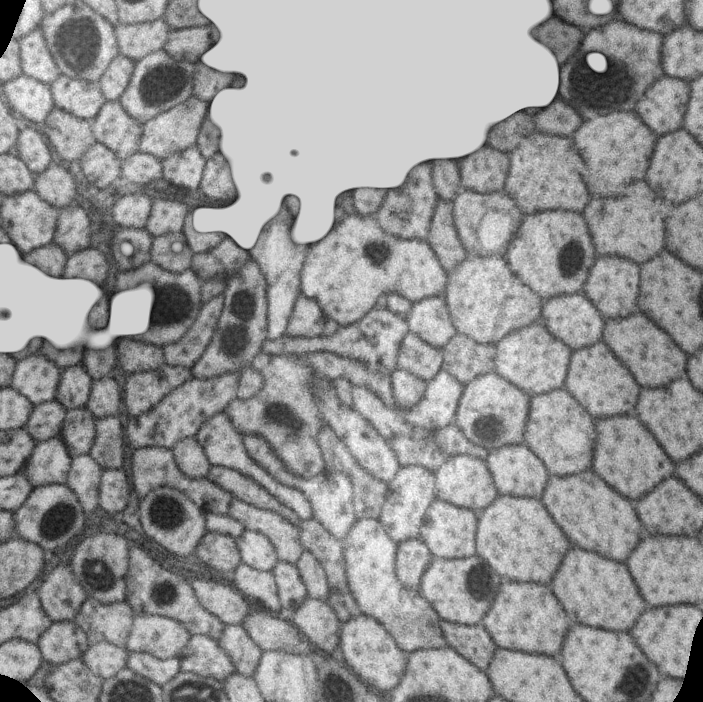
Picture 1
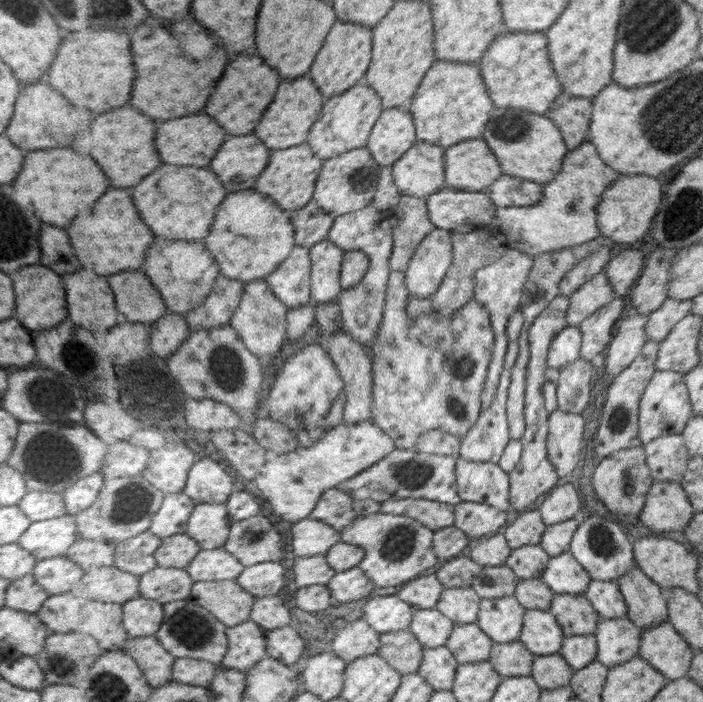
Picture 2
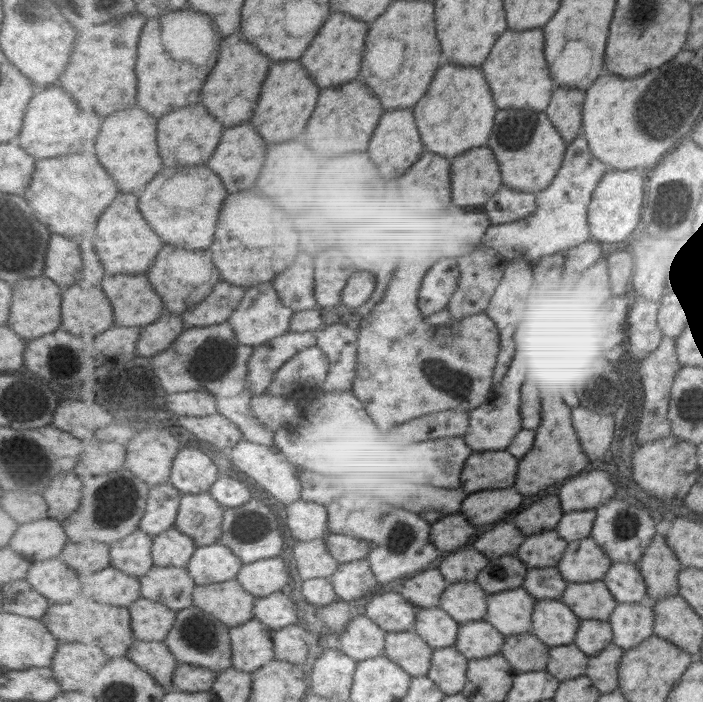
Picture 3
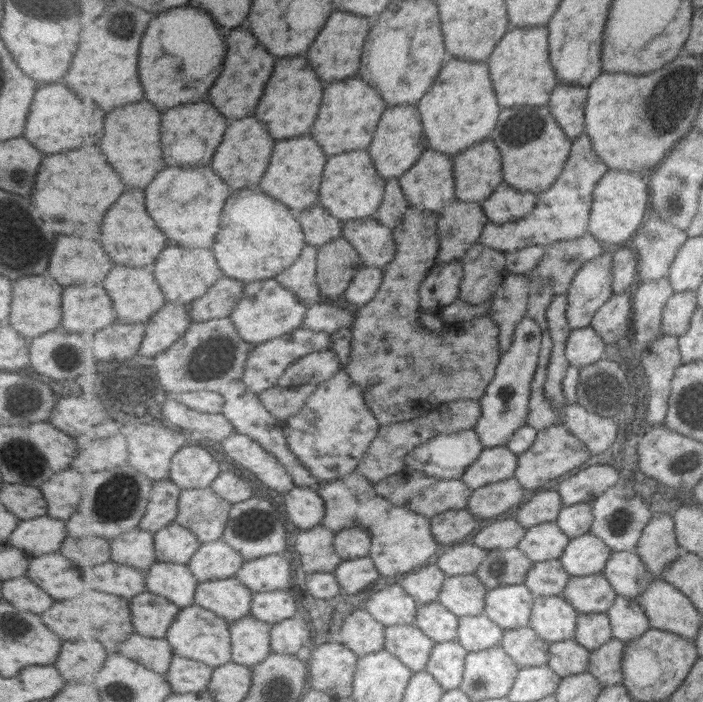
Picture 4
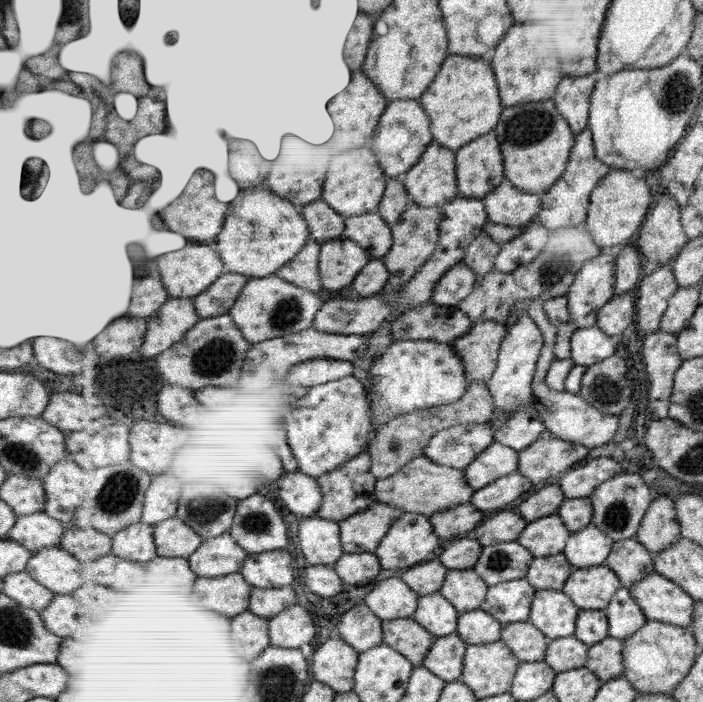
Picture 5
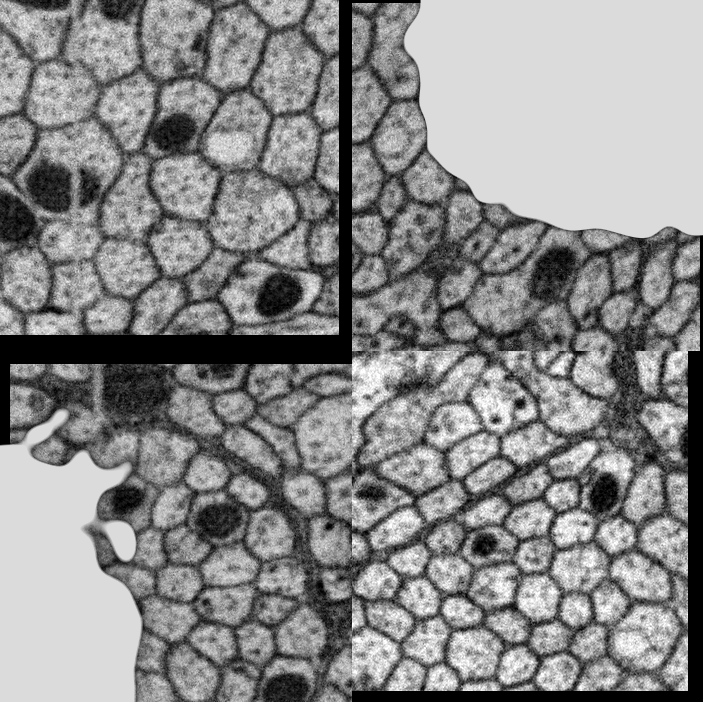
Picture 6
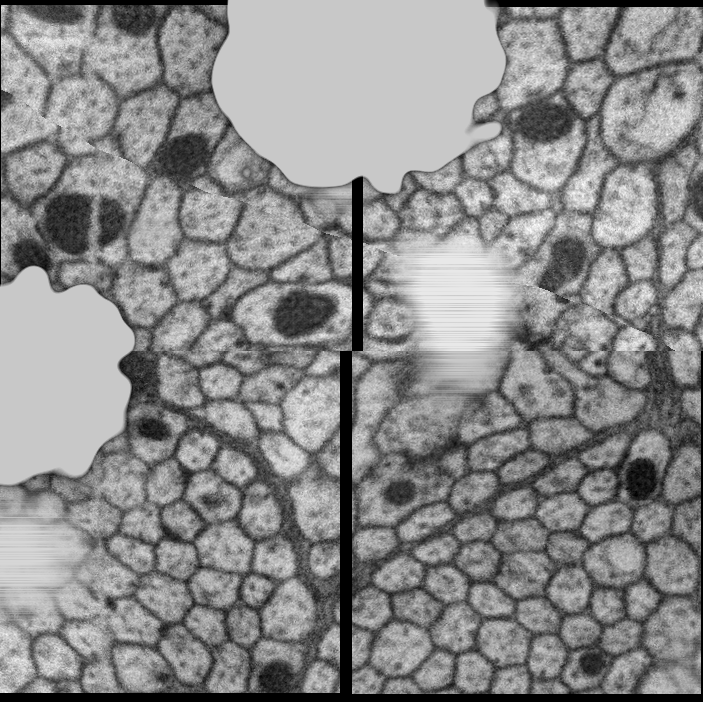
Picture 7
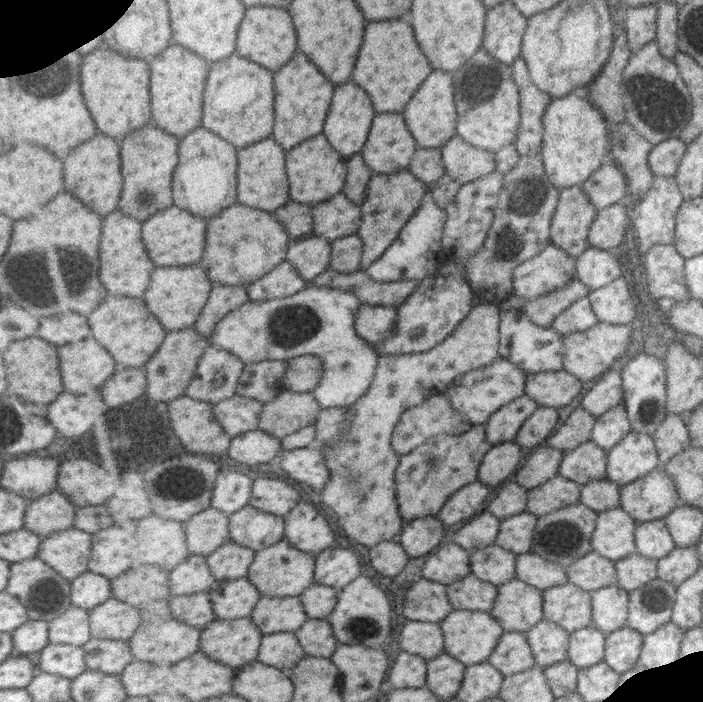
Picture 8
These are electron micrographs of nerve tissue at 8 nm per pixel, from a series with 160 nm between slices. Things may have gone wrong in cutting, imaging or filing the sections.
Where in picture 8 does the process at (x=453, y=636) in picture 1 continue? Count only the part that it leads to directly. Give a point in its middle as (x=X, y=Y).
(x=507, y=26)

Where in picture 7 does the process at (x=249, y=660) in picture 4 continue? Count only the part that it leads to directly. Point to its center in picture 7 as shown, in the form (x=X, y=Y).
(x=245, y=626)

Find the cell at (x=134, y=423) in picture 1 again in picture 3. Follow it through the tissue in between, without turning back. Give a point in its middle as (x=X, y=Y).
(x=486, y=472)

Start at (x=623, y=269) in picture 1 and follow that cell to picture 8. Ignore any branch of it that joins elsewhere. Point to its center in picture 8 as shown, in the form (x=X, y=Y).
(x=149, y=157)

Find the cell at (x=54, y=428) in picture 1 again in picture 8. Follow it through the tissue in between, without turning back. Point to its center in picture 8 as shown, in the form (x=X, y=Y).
(x=602, y=495)

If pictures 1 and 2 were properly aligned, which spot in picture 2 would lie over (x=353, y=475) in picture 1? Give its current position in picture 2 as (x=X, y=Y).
(x=458, y=273)

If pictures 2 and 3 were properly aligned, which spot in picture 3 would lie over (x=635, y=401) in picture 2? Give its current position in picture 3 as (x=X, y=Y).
(x=667, y=399)

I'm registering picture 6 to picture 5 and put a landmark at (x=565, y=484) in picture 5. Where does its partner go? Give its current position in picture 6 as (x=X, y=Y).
(x=549, y=473)

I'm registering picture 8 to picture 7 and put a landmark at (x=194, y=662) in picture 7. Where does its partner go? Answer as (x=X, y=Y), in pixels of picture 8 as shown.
(x=279, y=695)

